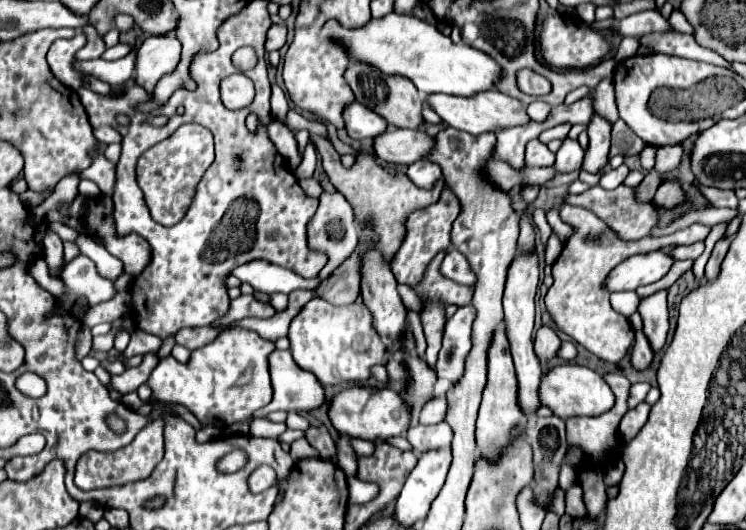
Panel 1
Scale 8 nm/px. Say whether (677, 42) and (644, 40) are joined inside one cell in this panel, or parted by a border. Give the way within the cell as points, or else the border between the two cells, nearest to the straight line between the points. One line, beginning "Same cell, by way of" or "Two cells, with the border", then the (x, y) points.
Same cell, by way of (652, 40)

